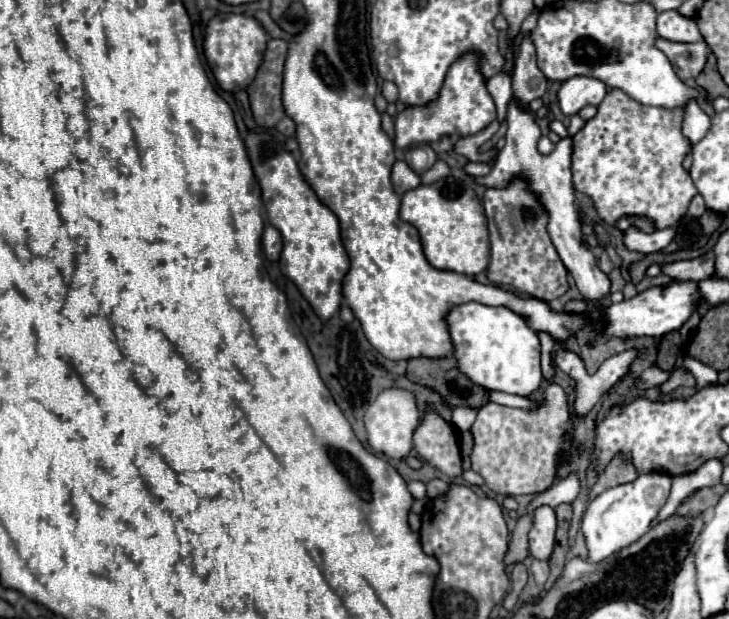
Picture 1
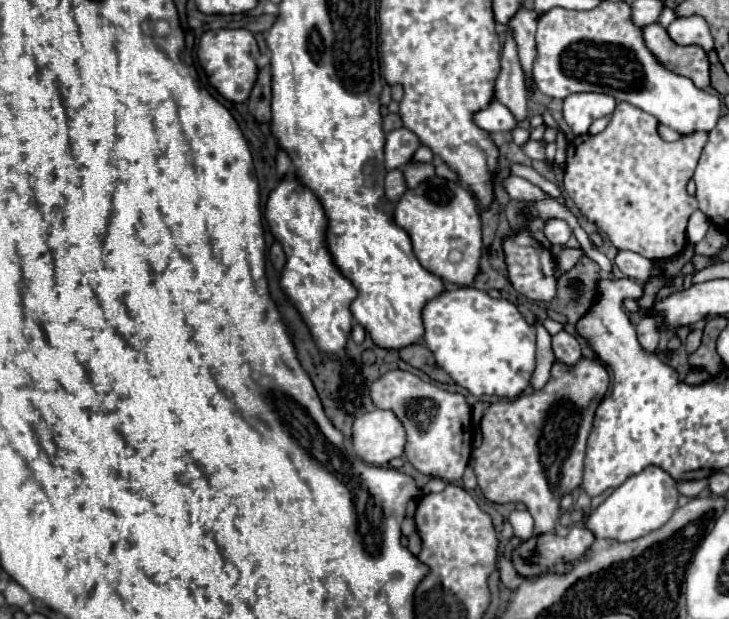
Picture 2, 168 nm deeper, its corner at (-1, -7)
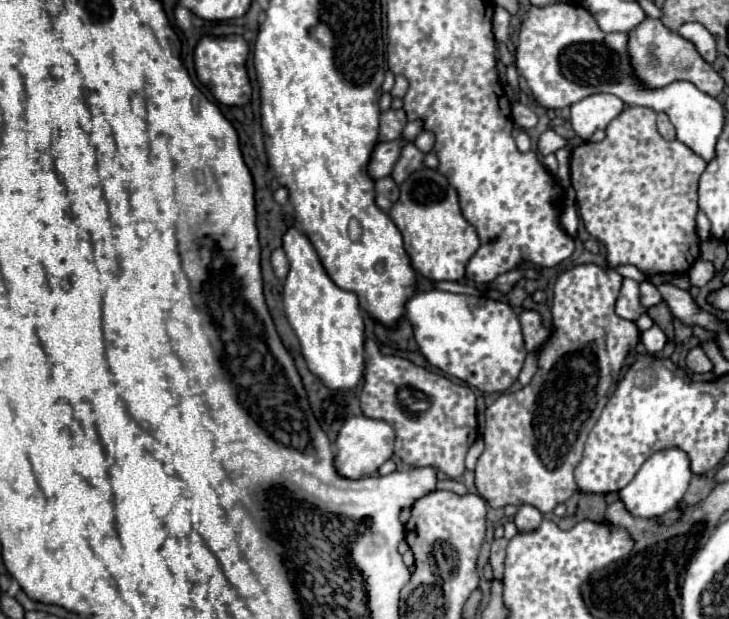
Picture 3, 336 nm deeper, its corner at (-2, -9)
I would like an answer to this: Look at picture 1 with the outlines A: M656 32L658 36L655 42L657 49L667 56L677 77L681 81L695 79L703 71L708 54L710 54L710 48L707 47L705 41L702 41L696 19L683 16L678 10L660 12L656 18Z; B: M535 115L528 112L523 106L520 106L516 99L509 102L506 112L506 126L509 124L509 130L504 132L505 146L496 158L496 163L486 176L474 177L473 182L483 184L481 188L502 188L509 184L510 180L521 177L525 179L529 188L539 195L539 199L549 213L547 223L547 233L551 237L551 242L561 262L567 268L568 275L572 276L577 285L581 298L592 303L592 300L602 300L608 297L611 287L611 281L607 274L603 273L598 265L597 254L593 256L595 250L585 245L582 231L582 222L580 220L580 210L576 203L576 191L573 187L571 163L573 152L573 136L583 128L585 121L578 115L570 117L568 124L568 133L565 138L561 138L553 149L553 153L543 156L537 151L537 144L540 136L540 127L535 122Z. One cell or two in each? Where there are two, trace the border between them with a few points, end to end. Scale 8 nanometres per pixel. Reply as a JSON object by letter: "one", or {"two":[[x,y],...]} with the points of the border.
{"A":{"two":[[658,37],[679,42],[701,41]]},"B":"one"}

